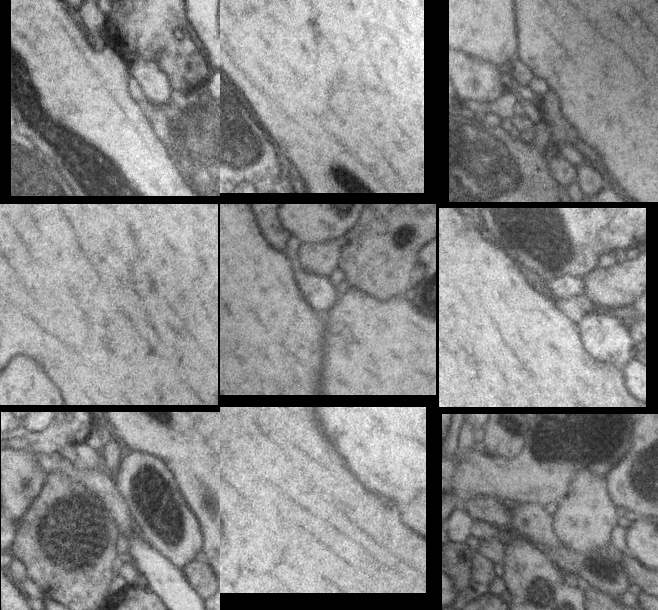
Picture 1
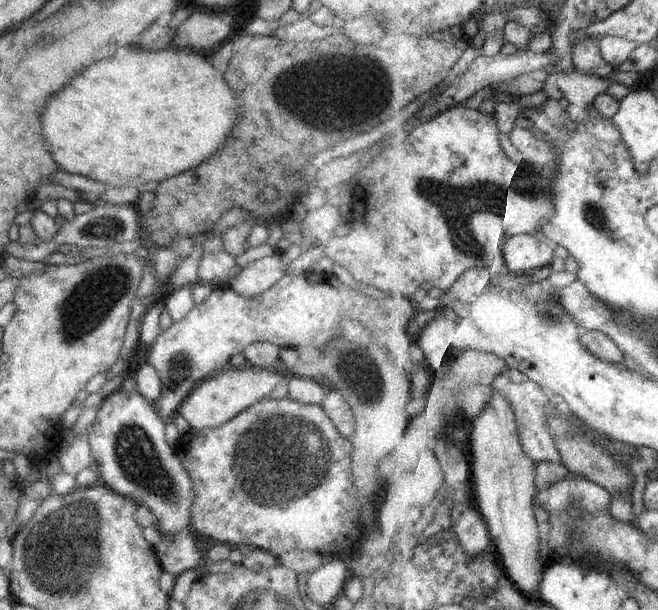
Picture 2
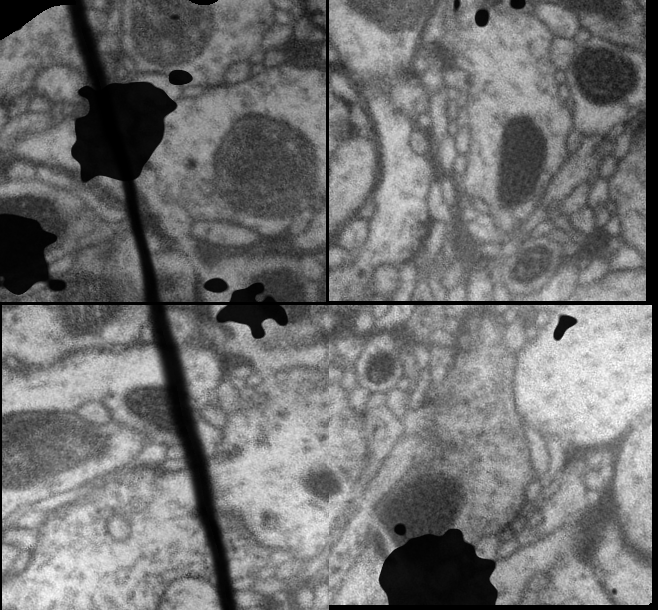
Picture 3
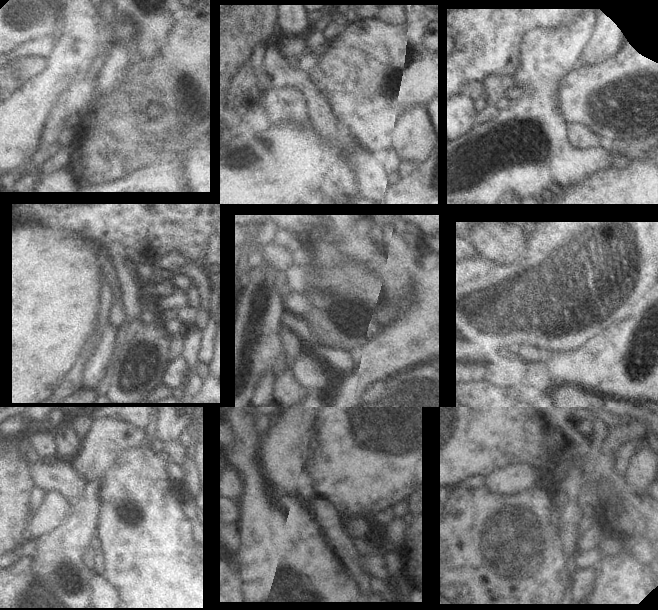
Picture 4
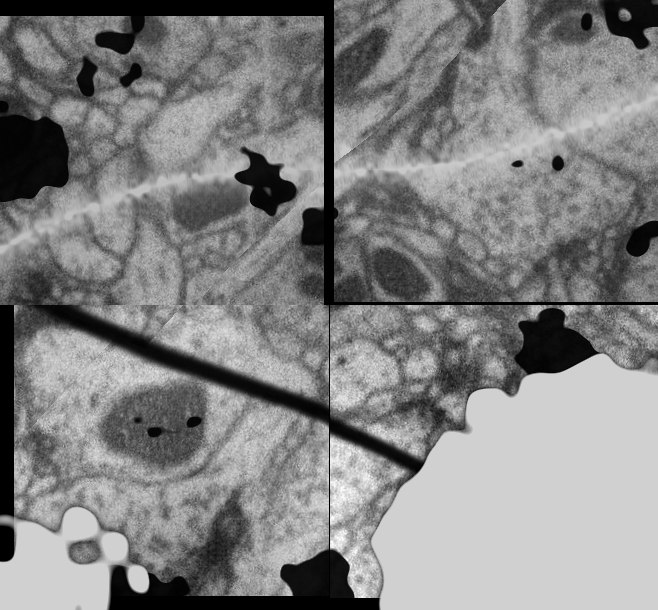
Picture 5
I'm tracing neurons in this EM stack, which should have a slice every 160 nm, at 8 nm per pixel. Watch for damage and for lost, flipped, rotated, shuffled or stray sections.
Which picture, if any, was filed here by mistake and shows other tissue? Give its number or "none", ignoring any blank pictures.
1

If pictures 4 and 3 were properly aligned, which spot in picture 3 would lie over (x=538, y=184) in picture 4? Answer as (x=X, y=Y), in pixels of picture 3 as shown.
(x=144, y=380)

